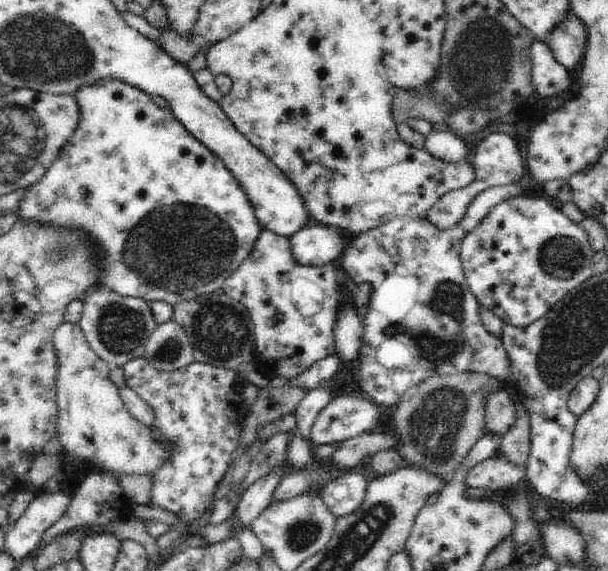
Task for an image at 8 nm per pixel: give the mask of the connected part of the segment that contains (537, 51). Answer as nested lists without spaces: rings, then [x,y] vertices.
[[[534,39],[530,46],[531,76],[535,90],[542,98],[554,98],[571,86],[569,70],[561,66],[545,41]]]

